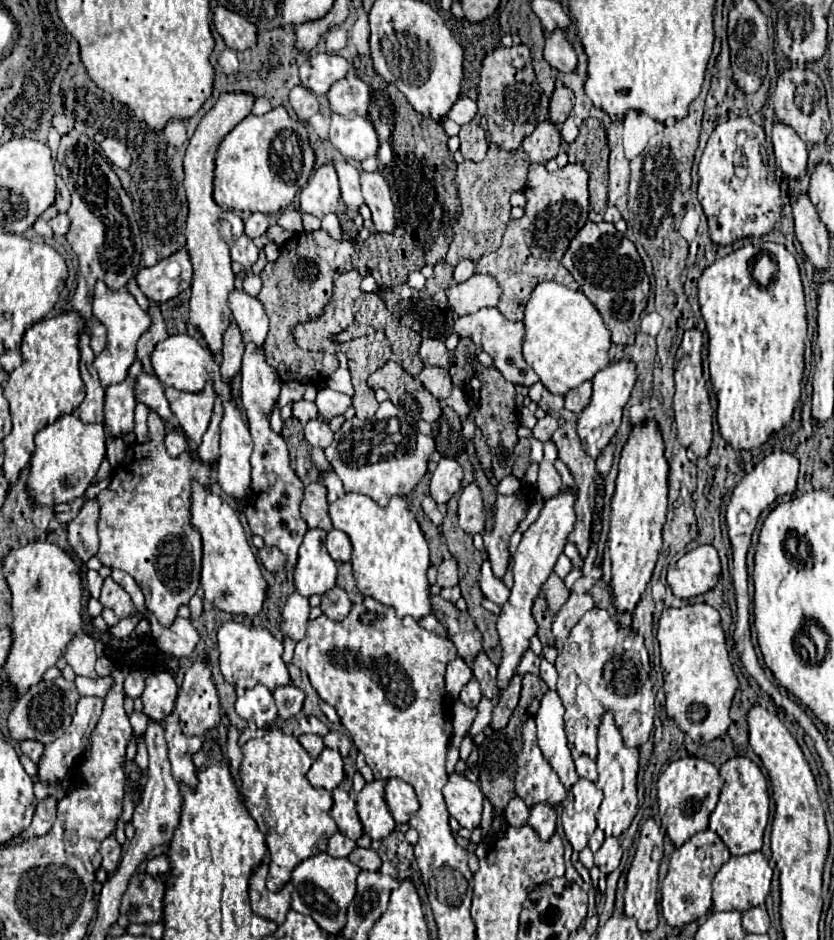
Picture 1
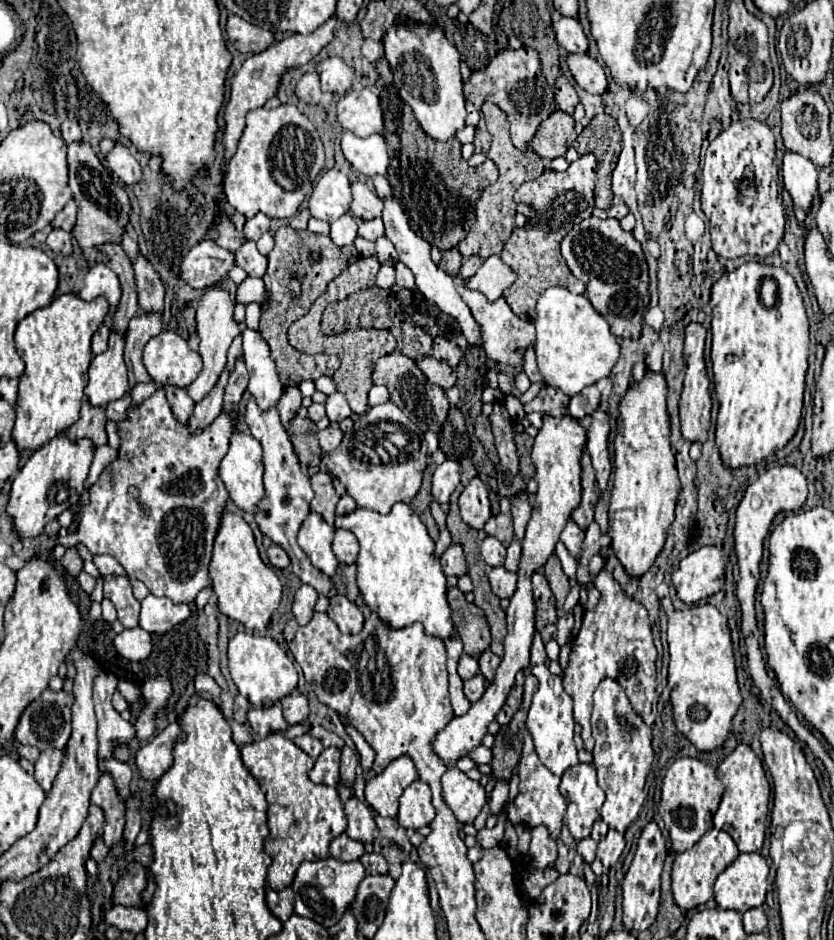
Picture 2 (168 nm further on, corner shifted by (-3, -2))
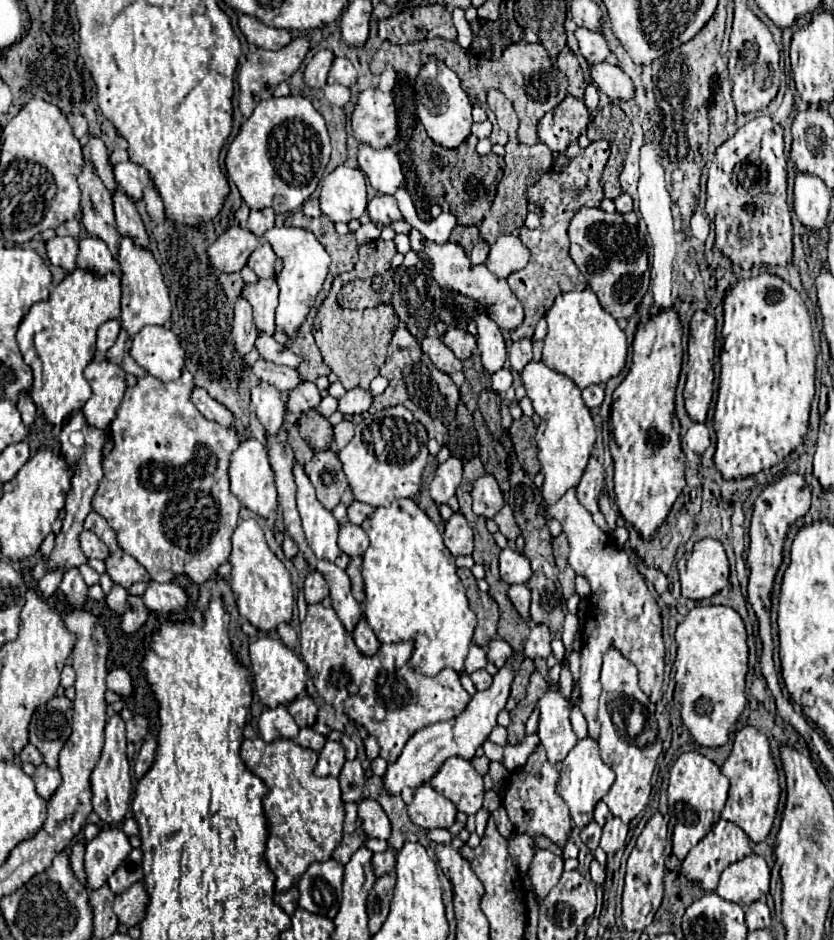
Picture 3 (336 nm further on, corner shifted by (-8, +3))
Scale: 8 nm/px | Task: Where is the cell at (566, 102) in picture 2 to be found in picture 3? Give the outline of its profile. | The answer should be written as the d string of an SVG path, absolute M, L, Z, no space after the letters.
M562 50L558 54L558 58L556 58L556 64L558 64L560 72L564 72L566 78L568 78L568 94L572 94L576 98L582 98L584 96L584 88L586 88L584 72L582 72L574 52L572 50Z

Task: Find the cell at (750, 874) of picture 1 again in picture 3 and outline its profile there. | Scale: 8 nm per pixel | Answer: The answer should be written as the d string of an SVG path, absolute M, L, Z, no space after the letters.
M750 854L744 860L730 864L716 888L716 894L724 900L736 902L740 906L748 906L762 896L768 894L770 884L770 868L762 856Z

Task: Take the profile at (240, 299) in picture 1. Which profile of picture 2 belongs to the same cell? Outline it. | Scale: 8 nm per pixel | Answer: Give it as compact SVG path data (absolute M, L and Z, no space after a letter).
M243 327L241 339L243 339L243 359L251 375L247 391L257 399L261 409L269 409L277 405L283 393L283 385L277 377L277 369L275 369L275 361L271 359L269 345L259 329Z

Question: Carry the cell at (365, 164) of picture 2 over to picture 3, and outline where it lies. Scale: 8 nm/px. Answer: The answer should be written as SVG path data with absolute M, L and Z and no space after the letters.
M360 144L358 164L378 194L394 194L404 186L400 160L392 148L374 150L368 144Z

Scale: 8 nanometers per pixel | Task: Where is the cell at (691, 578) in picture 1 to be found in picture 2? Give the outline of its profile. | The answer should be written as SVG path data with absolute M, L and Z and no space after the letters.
M701 547L689 553L673 571L671 581L677 597L693 605L717 593L725 583L725 555L717 547Z

